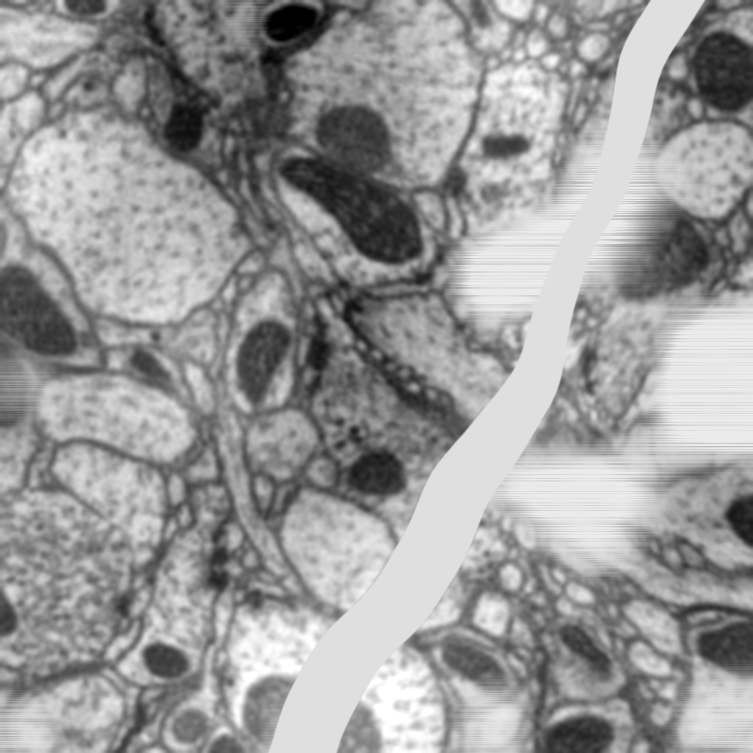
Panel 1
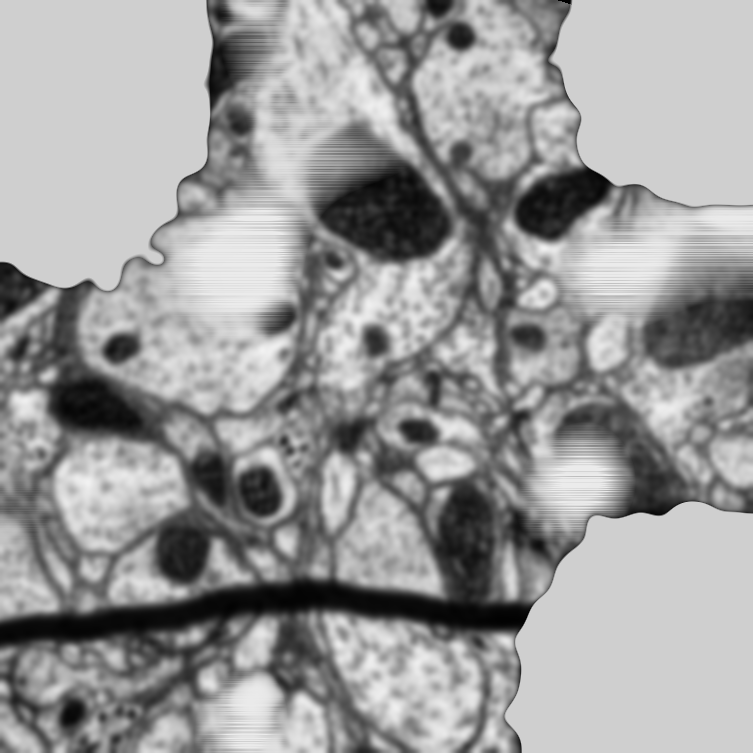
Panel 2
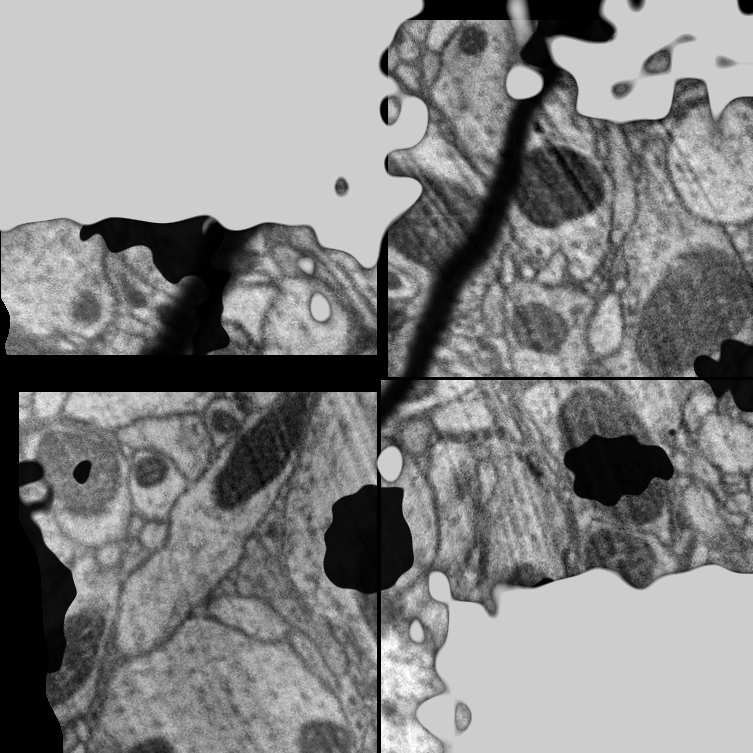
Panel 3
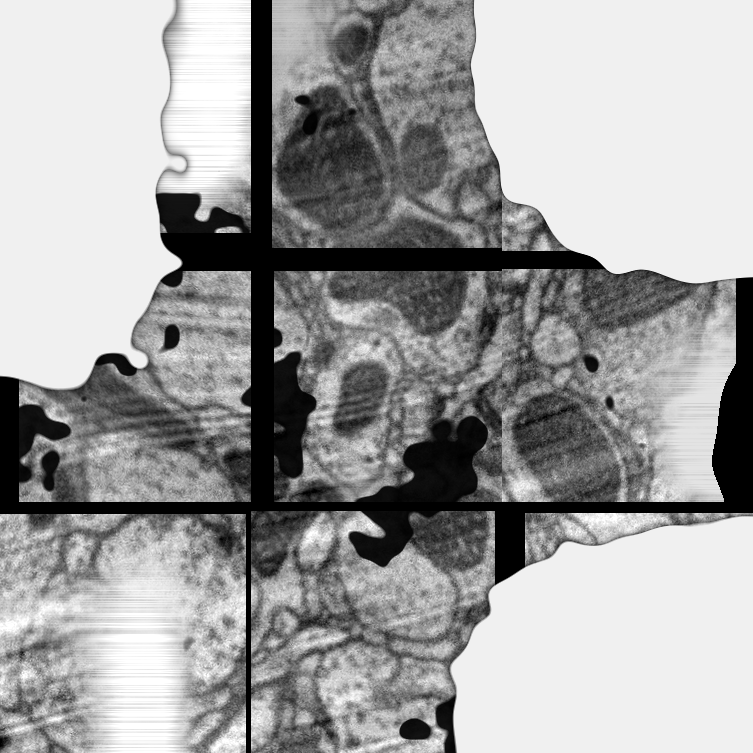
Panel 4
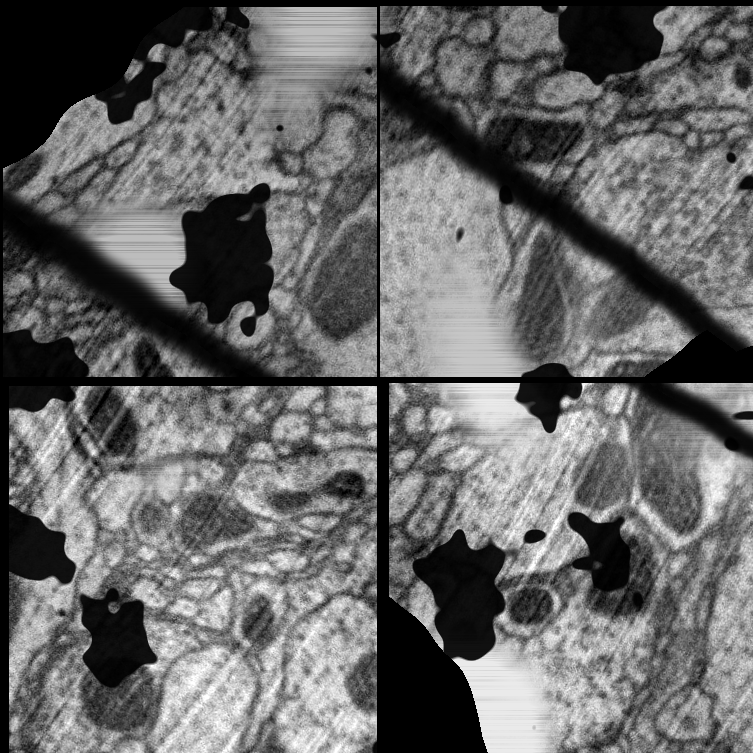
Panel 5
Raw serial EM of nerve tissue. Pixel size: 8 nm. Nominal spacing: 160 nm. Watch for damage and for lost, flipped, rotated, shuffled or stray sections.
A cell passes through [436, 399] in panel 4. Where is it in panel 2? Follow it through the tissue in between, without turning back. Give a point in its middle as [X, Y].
[417, 384]

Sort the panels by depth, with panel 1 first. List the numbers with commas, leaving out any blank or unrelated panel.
1, 5, 4, 2, 3

